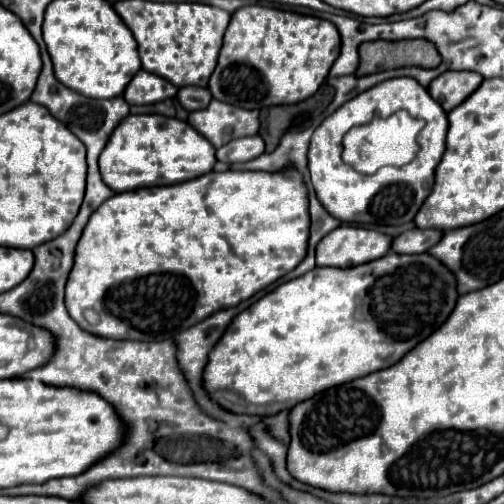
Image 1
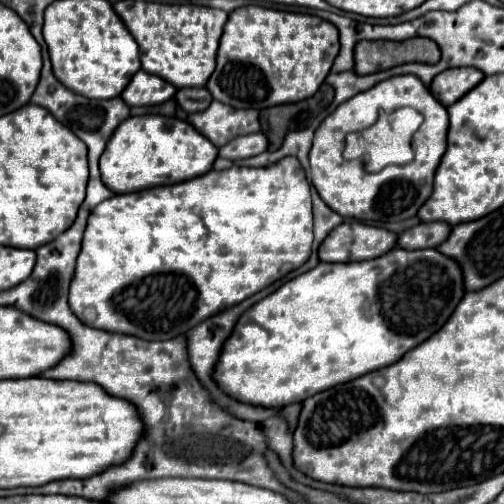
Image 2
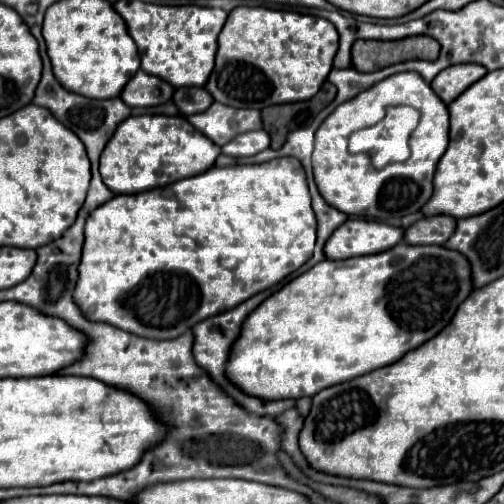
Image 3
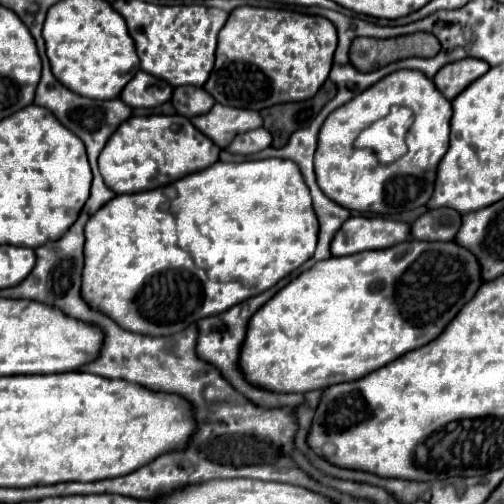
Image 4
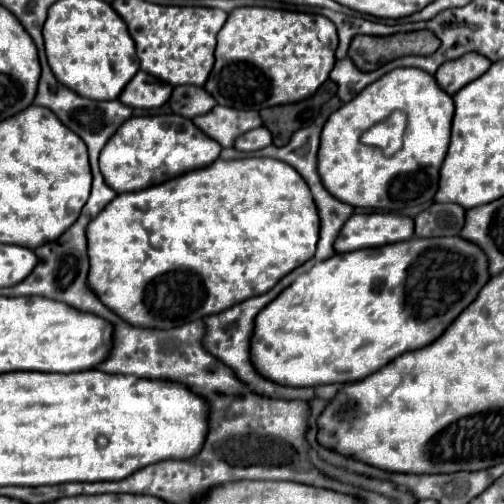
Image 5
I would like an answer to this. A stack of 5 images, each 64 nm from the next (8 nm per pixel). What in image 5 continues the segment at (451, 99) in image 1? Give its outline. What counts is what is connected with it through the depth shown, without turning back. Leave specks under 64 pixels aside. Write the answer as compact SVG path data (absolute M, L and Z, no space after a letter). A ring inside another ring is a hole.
M468 54L462 56L458 60L452 62L444 62L438 72L436 72L436 82L440 84L440 88L454 96L460 88L464 88L468 82L476 80L478 76L482 76L488 68L490 68L490 60L486 56L480 54Z

